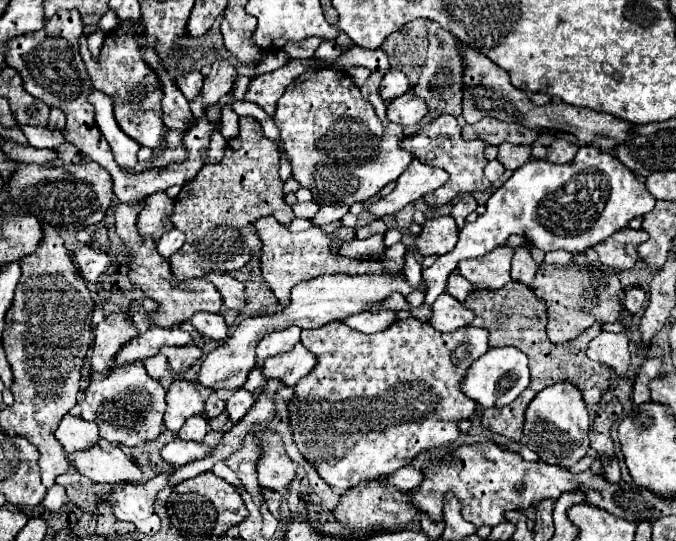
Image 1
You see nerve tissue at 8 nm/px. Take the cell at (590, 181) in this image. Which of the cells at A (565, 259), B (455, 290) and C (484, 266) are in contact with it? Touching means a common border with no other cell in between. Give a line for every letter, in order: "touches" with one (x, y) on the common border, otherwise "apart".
A: touches (559, 249)
B: touches (447, 279)
C: touches (479, 256)

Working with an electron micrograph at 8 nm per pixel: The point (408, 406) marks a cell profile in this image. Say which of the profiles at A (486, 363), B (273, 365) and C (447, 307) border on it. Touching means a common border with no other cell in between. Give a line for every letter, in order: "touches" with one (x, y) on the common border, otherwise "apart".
A: touches (463, 378)
B: touches (313, 366)
C: touches (446, 331)

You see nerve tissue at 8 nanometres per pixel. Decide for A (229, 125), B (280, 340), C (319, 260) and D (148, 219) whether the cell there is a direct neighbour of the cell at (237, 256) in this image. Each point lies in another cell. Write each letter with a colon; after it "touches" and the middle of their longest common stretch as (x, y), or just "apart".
A: touches (238, 130)
B: apart
C: touches (257, 234)
D: touches (171, 214)

